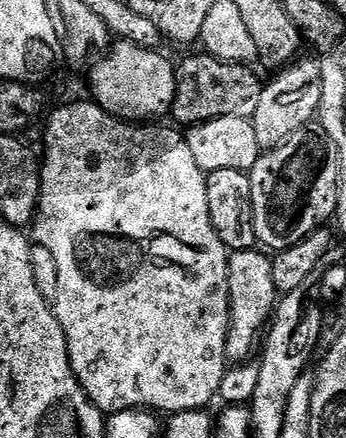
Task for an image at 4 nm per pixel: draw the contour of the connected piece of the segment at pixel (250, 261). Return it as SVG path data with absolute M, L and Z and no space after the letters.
M258 248L234 250L229 257L229 289L231 327L227 336L227 356L232 362L247 363L254 358L251 357L254 353L256 356L281 297L279 288L273 283L272 258Z

